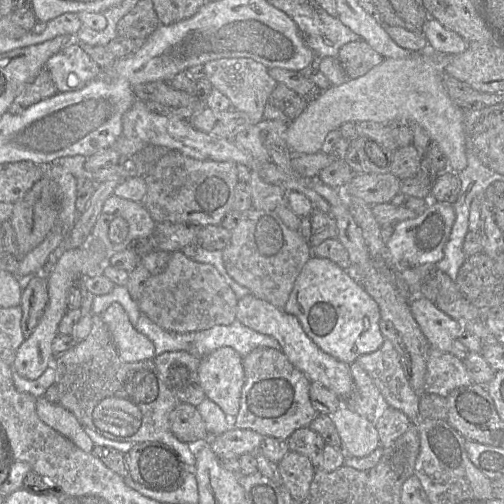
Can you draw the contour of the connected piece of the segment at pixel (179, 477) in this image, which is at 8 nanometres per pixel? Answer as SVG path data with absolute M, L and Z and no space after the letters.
M160 441L135 444L124 458L129 476L154 491L175 491L188 473L195 473L195 468L185 464L173 448Z

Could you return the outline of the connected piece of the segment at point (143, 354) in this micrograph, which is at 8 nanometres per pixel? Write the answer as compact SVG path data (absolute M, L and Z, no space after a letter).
M111 304L102 315L102 320L123 362L154 359L156 354L153 342L131 325L127 313L120 304Z

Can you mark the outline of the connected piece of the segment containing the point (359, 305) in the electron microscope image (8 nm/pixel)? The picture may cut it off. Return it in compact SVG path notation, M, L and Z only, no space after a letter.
M310 257L296 278L283 310L297 317L305 333L321 350L349 365L361 355L378 350L385 340L380 330L380 309L377 302L351 272L327 258Z

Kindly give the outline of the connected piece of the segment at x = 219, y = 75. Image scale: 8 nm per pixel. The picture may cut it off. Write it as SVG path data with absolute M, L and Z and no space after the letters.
M222 58L212 60L204 64L206 78L211 82L212 86L219 90L222 94L229 98L233 109L248 114L252 120L253 126L264 119L264 109L270 96L278 84L277 81L269 74L269 69L251 58Z

